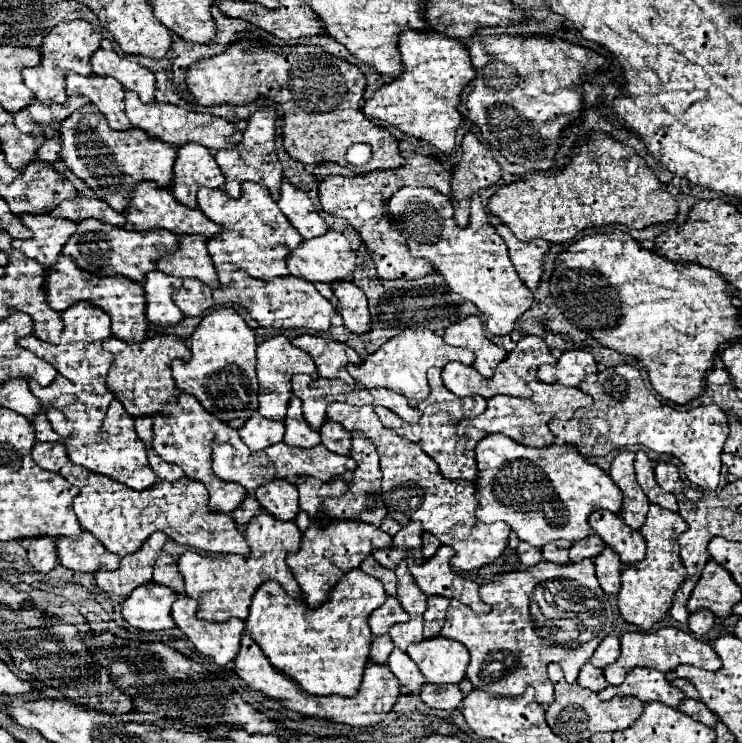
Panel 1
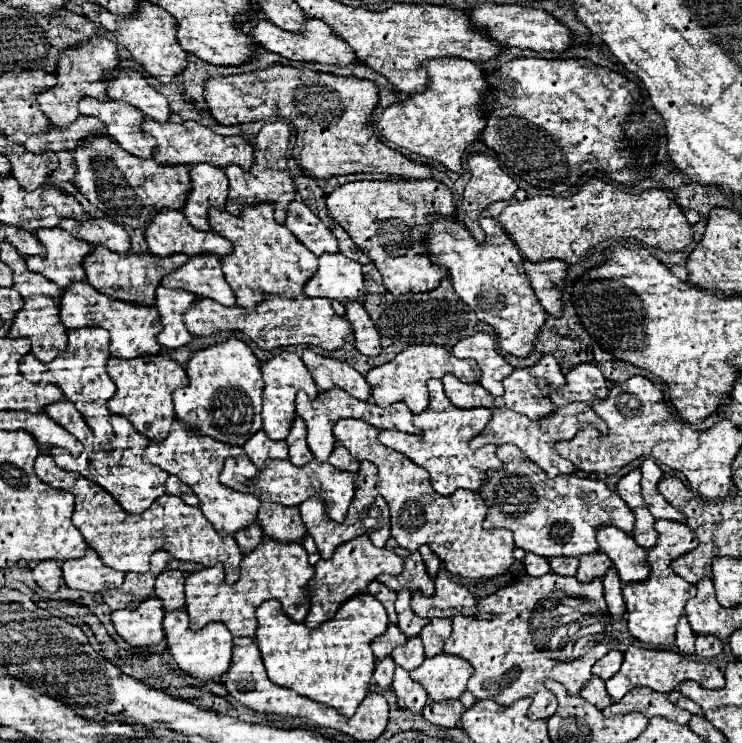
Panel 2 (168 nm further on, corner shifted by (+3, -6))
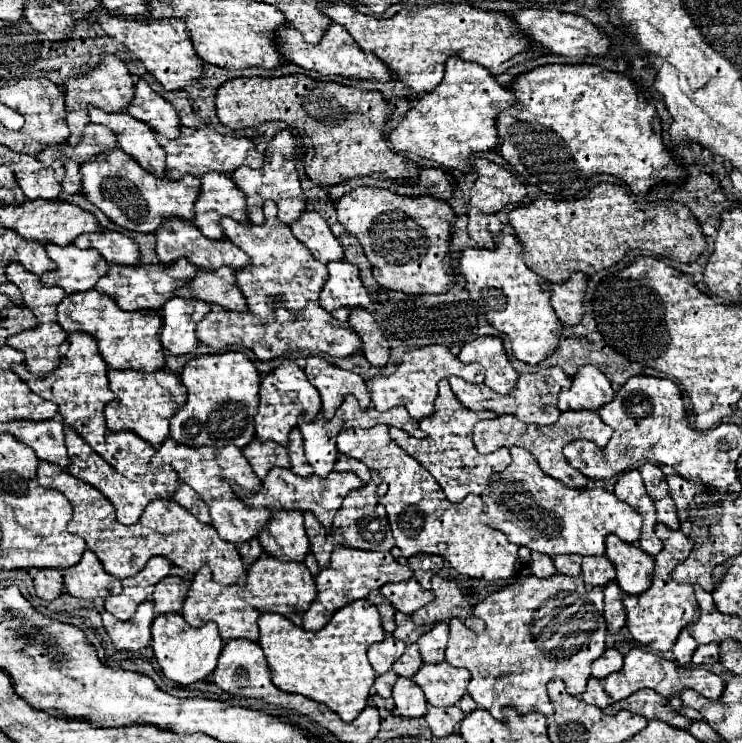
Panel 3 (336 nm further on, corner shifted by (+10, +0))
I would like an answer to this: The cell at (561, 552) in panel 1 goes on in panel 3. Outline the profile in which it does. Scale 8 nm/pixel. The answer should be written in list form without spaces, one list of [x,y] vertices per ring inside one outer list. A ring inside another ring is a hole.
[[[558,555],[554,559],[554,565],[556,565],[558,573],[564,573],[564,575],[578,575],[580,573],[580,563],[582,563],[580,555]]]

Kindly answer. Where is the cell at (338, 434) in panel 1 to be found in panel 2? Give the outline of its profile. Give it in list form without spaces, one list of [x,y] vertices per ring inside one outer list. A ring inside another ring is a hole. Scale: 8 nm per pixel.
[[[339,445],[339,447],[333,449],[333,453],[329,457],[329,463],[333,467],[337,467],[337,469],[345,469],[345,471],[351,471],[351,473],[359,471],[359,461],[353,459],[351,453],[343,445]]]

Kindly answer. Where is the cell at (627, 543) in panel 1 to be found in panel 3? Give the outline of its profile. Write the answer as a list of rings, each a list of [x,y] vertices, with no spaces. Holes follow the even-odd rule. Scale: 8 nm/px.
[[[618,535],[606,537],[606,555],[616,567],[616,583],[628,595],[638,595],[652,583],[654,557],[638,545],[622,541]]]

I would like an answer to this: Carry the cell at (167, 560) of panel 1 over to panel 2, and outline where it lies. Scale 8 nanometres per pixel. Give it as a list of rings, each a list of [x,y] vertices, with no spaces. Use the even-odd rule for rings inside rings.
[[[165,571],[157,577],[155,595],[163,601],[163,609],[167,613],[185,607],[185,595],[183,595],[185,577],[187,575],[183,571]]]

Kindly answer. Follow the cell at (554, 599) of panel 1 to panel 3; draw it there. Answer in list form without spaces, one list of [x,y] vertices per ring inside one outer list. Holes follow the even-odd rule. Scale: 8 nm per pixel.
[[[556,573],[552,577],[540,579],[534,575],[526,575],[520,577],[516,583],[500,589],[498,593],[490,595],[482,605],[486,605],[484,609],[484,619],[486,619],[486,629],[482,633],[474,633],[470,631],[460,619],[452,619],[450,621],[450,639],[448,639],[448,647],[446,647],[446,661],[454,667],[466,667],[470,671],[470,681],[468,681],[468,693],[470,697],[478,703],[480,709],[490,711],[492,717],[500,719],[502,713],[500,709],[504,705],[512,705],[518,709],[518,713],[530,713],[530,711],[540,711],[542,715],[550,717],[552,707],[550,707],[550,699],[546,693],[546,681],[550,681],[552,677],[560,677],[566,683],[566,689],[570,695],[580,695],[586,689],[586,681],[590,677],[590,665],[594,659],[598,659],[604,649],[606,649],[606,621],[604,621],[604,601],[602,601],[602,589],[596,587],[592,591],[586,591],[586,611],[588,619],[582,621],[580,617],[572,617],[576,621],[568,621],[570,625],[558,623],[552,629],[544,629],[546,625],[542,625],[542,631],[532,631],[532,611],[538,611],[548,599],[552,599],[558,593],[564,591],[574,591],[576,593],[576,581],[570,575],[562,575]]]

